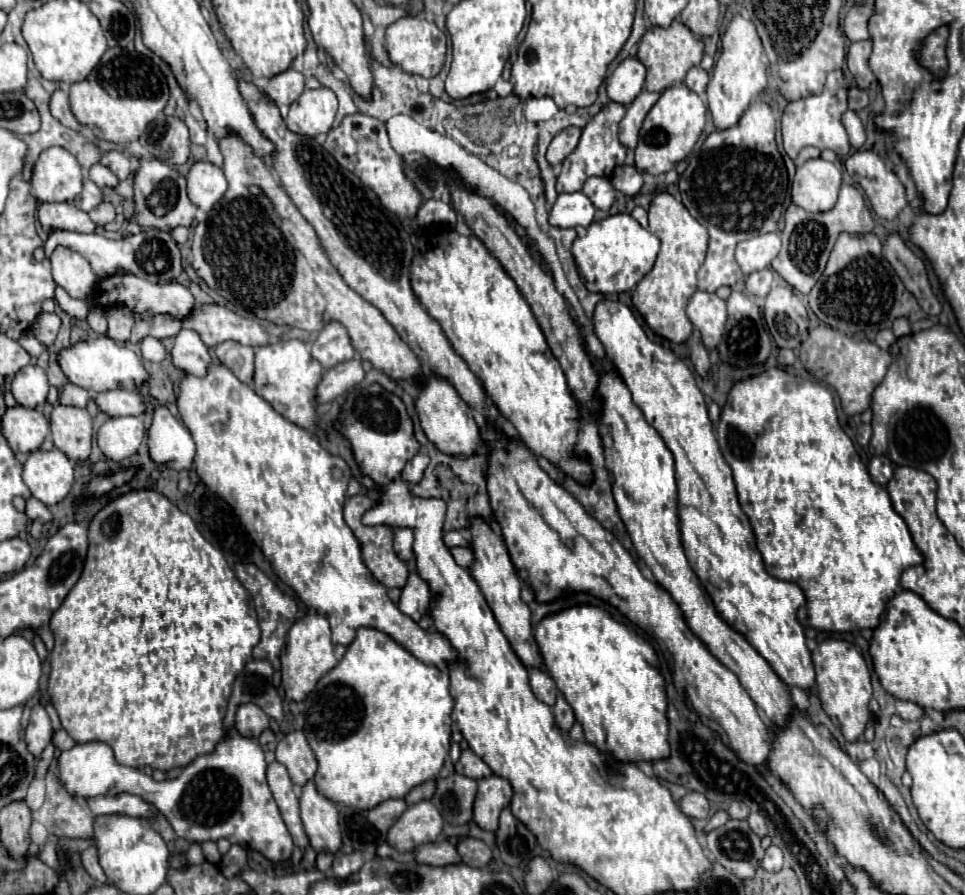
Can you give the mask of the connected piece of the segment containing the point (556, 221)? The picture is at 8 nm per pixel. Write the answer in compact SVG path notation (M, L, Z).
M582 192L572 194L558 194L556 204L550 212L550 224L558 228L576 228L576 226L590 226L594 220L594 206L590 198Z

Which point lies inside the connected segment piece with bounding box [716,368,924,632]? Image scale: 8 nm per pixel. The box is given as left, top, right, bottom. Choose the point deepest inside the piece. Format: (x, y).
(820, 521)

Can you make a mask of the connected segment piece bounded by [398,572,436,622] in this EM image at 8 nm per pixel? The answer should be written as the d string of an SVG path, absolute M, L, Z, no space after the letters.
M416 572L410 574L406 586L402 588L402 596L400 596L400 604L398 608L408 614L412 620L420 620L424 614L430 612L430 602L436 600L434 592L430 590L428 582L422 580Z

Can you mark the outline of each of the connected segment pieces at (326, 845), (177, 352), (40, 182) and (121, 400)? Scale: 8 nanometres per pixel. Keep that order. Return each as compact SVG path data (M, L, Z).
M312 782L302 788L300 812L304 830L310 838L310 846L316 852L336 854L342 846L342 834L338 824L338 808L334 802L324 798Z
M180 328L180 332L174 336L172 362L176 368L184 370L186 374L204 376L208 366L212 364L210 348L202 342L196 330Z
M48 148L40 154L30 184L40 202L74 202L82 190L82 168L68 150Z
M108 390L96 396L98 408L108 416L142 416L146 414L146 404L136 392L128 390Z

